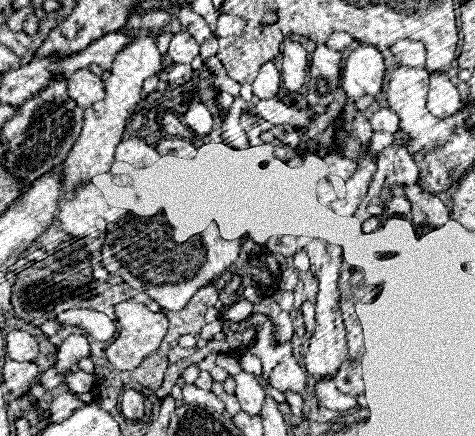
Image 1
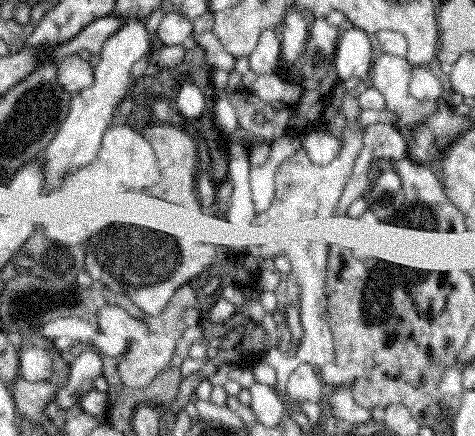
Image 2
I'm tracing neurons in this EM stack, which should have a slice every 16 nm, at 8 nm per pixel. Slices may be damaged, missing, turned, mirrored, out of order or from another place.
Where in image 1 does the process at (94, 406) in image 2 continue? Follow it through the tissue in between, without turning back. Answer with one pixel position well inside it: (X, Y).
(79, 381)

